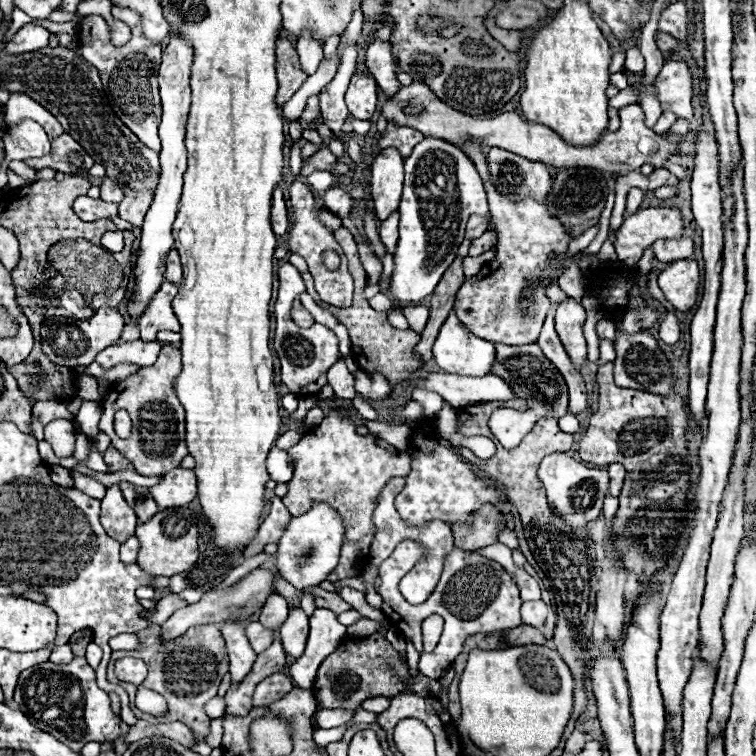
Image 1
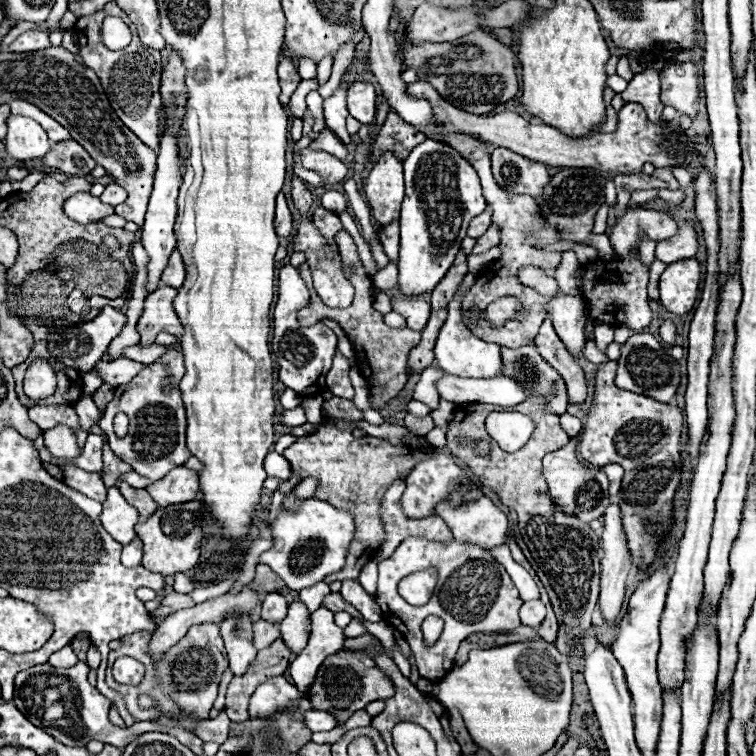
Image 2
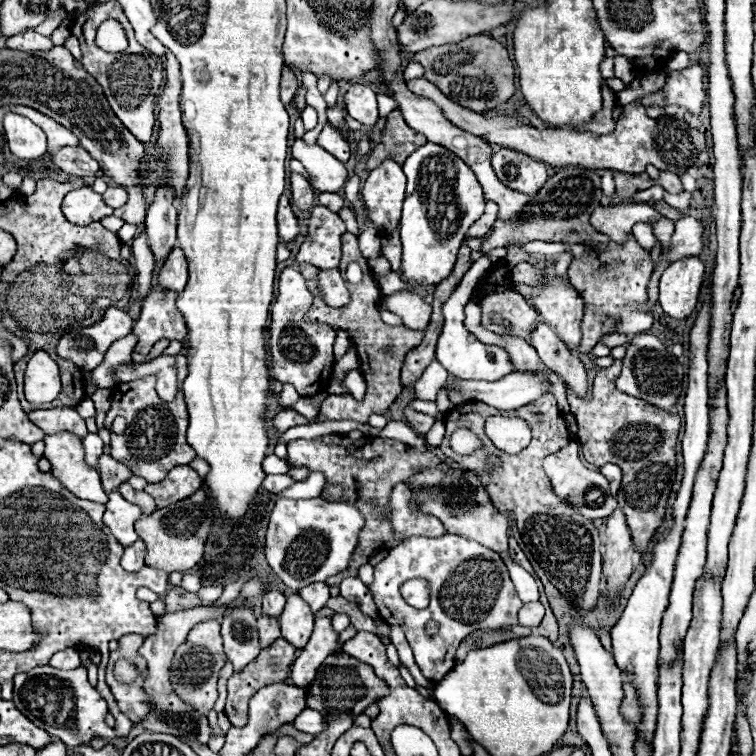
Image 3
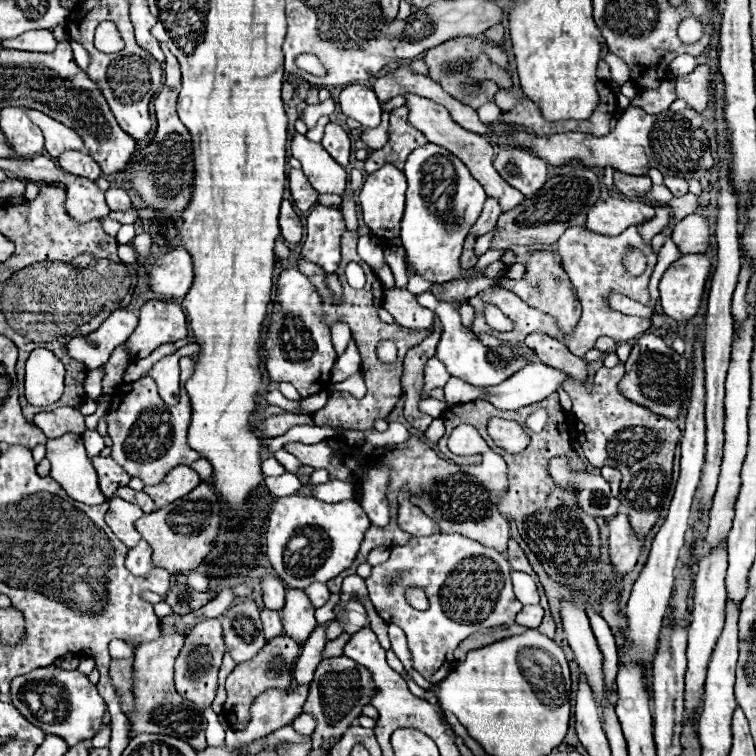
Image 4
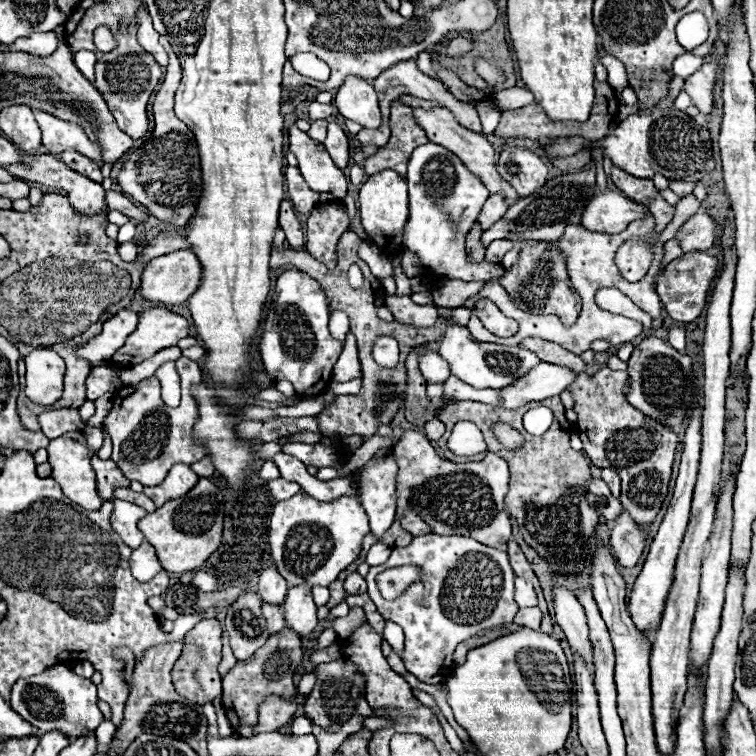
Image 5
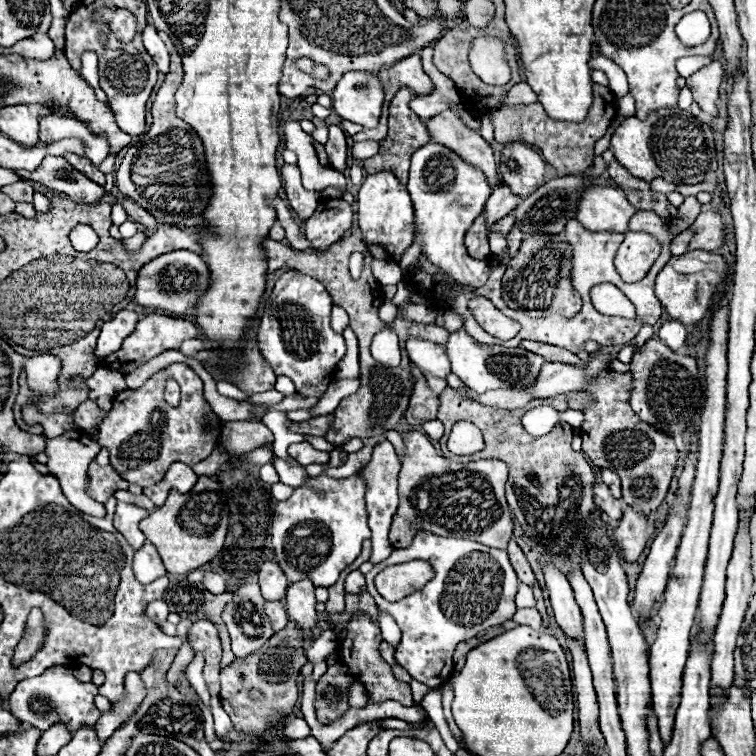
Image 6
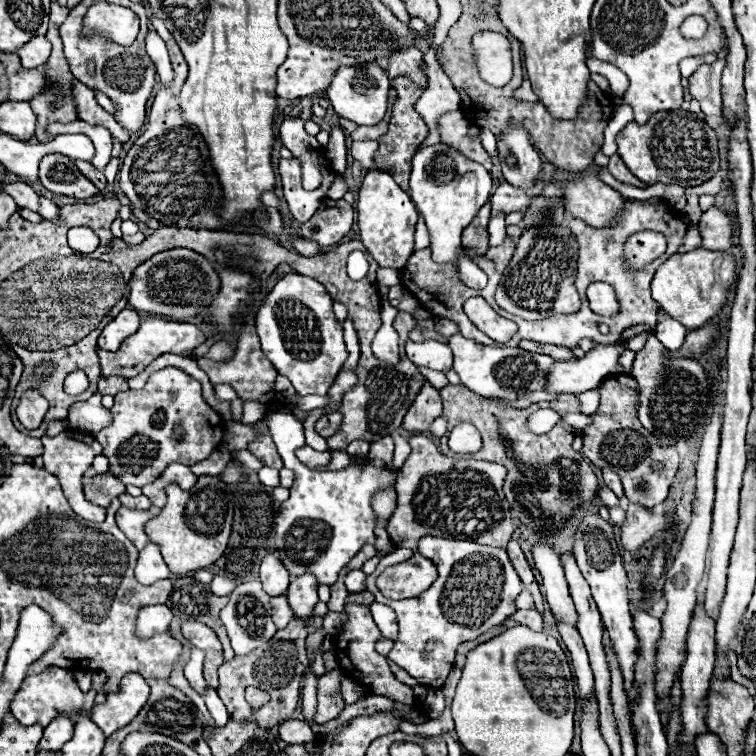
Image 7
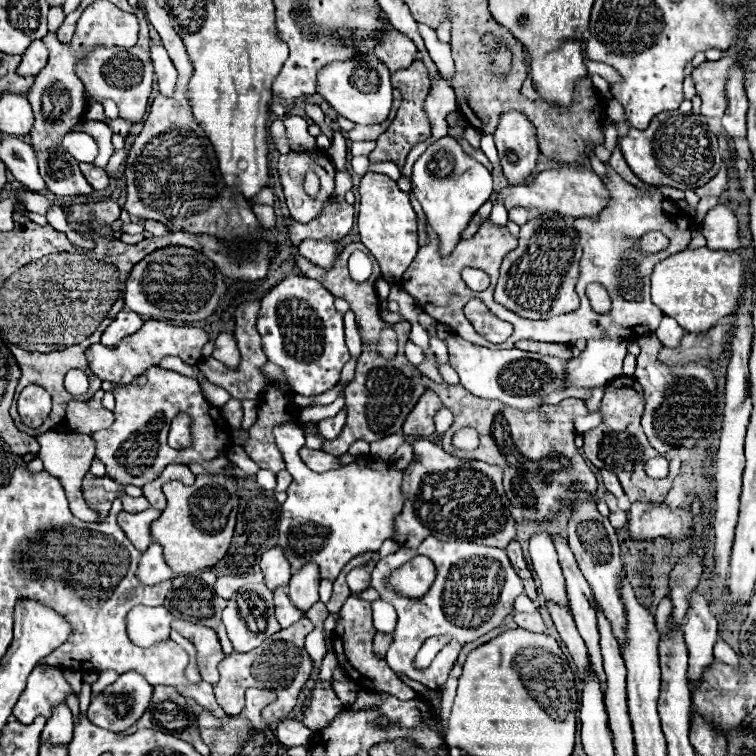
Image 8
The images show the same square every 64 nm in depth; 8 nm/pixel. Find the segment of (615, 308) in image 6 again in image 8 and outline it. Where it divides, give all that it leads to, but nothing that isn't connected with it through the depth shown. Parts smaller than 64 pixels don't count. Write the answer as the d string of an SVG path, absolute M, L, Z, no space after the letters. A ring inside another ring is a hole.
M590 284L588 286L588 298L592 302L592 308L600 314L606 314L610 311L610 298L608 292L604 290L604 286L600 284Z

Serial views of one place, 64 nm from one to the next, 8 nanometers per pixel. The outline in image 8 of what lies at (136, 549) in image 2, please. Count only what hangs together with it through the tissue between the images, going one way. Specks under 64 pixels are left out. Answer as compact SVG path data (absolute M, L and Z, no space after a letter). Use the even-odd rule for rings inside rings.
M156 542L150 544L150 548L140 558L140 566L138 566L136 574L142 584L158 584L158 582L172 578L172 570L168 568L168 564L164 560L160 544L156 544Z

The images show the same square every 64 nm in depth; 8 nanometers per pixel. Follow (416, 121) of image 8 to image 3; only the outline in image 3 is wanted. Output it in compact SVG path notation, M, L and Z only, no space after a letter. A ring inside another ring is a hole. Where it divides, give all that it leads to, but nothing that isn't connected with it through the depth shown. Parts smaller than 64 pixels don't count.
M394 110L388 114L388 122L386 128L382 132L382 142L378 146L372 148L368 160L366 160L366 168L374 170L380 162L392 158L398 164L404 164L404 160L416 150L420 148L420 144L426 144L426 138L418 132L414 132L402 118L400 110Z

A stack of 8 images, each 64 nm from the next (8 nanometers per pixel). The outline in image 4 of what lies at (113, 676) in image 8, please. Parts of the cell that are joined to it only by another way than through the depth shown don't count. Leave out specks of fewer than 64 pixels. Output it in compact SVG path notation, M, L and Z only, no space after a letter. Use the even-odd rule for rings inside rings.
M56 666L38 668L26 676L12 680L10 688L14 708L32 724L42 728L46 734L62 736L68 746L80 740L90 740L102 726L104 700L100 698L97 687L88 680L86 674L78 670L62 670Z

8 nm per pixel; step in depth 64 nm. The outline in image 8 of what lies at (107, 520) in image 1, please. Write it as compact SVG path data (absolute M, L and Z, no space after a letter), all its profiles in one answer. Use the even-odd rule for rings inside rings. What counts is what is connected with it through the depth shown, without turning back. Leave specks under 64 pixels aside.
M148 508L144 512L136 512L136 514L130 514L130 512L118 514L118 524L126 532L128 540L132 540L132 544L140 552L146 552L152 542L148 528L150 528L150 522L156 520L156 516L160 516L160 510L156 510L156 508Z

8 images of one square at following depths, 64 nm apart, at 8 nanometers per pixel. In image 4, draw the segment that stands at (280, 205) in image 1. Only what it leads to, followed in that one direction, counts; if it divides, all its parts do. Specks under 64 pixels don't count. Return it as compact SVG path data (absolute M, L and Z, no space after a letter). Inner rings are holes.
M284 200L282 208L280 208L280 232L282 232L286 242L298 244L302 240L300 218L296 216L296 212L294 212L294 208L292 208L292 204L288 200Z

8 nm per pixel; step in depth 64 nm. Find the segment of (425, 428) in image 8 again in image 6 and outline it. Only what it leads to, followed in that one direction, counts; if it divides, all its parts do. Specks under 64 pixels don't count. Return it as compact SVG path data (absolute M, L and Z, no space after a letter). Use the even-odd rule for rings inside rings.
M412 366L412 374L416 376L416 386L412 390L412 398L404 418L410 426L422 426L424 422L434 420L438 416L440 402L438 402L438 396L434 396L434 392L428 388L426 378L416 366Z

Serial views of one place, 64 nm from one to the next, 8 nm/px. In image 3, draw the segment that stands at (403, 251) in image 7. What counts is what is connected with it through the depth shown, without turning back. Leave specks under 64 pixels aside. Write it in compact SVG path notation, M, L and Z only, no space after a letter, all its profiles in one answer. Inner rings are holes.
M384 160L370 172L362 188L362 202L368 220L380 232L390 232L400 226L406 176L394 160Z

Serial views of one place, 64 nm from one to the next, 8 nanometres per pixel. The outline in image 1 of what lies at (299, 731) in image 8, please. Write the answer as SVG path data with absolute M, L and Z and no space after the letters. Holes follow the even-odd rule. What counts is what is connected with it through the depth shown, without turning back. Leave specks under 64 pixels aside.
M318 710L312 716L312 724L314 724L314 728L328 730L328 728L336 728L336 726L350 722L352 716L354 716L354 712L346 712L346 710Z

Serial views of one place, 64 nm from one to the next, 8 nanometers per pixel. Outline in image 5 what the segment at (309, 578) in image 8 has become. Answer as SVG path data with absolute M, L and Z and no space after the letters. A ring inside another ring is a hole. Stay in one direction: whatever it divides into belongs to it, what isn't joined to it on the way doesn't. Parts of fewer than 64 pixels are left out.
M308 584L288 588L284 600L284 616L286 626L296 630L300 636L308 636L316 628L318 624L316 604L312 598L312 588Z

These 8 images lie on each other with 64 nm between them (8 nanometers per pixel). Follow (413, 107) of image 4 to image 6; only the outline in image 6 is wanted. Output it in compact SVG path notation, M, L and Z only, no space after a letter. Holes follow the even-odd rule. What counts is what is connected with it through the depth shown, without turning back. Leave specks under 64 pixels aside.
M446 110L426 122L428 132L434 142L444 144L446 148L454 150L462 160L472 166L478 166L492 188L498 186L496 164L492 156L492 148L484 142L484 138L476 130L468 130L468 126L456 116L456 112Z

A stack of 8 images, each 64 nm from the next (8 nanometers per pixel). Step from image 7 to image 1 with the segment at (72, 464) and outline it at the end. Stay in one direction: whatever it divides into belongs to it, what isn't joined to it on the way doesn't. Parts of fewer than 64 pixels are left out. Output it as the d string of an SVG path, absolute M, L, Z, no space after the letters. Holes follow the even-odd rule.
M54 420L48 426L44 426L44 440L52 446L58 458L74 456L76 426L68 420ZM70 472L72 476L72 482L78 490L82 490L84 494L88 494L90 498L96 498L96 500L102 500L104 494L106 494L106 486L100 484L96 478L92 476L86 476L86 474L80 474L80 472Z

